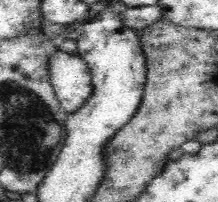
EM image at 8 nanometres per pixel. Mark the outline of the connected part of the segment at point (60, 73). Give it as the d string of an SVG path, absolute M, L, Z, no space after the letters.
M56 51L48 57L48 74L62 111L78 110L94 92L89 66L79 53Z

